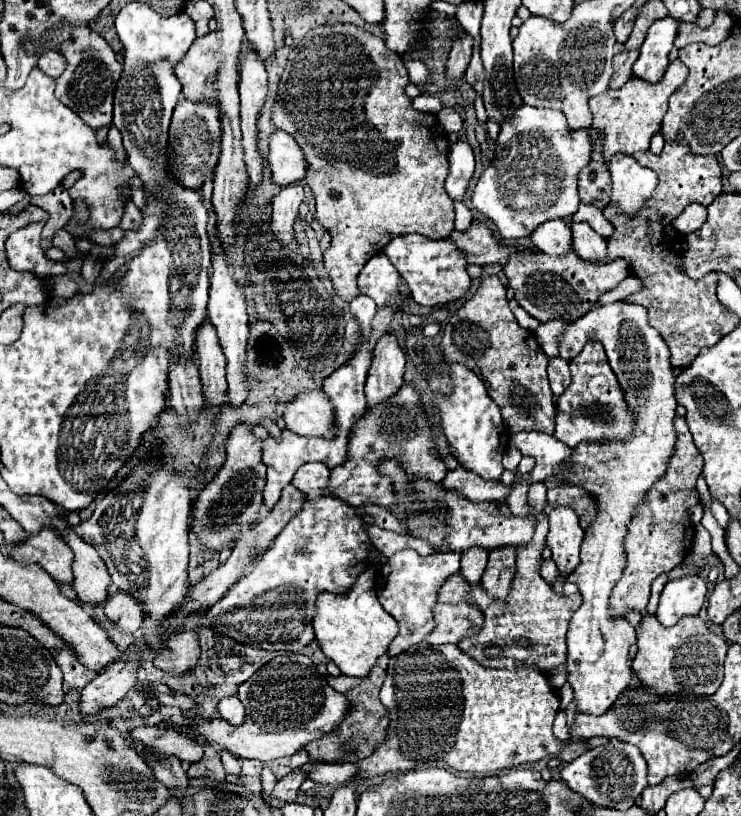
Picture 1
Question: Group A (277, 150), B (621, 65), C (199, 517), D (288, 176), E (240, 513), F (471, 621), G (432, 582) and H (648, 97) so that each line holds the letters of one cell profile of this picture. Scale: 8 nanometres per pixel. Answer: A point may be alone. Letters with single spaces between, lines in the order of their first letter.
A D
B
C E
F
G
H

